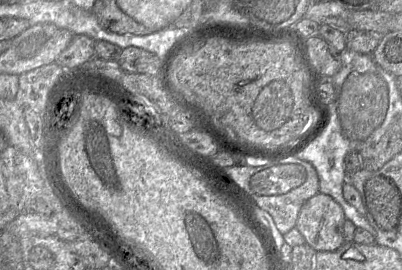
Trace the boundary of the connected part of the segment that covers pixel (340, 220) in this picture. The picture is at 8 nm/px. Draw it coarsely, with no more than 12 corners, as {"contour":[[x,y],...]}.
{"contour":[[318,192],[295,227],[316,252],[345,243],[342,207]]}

